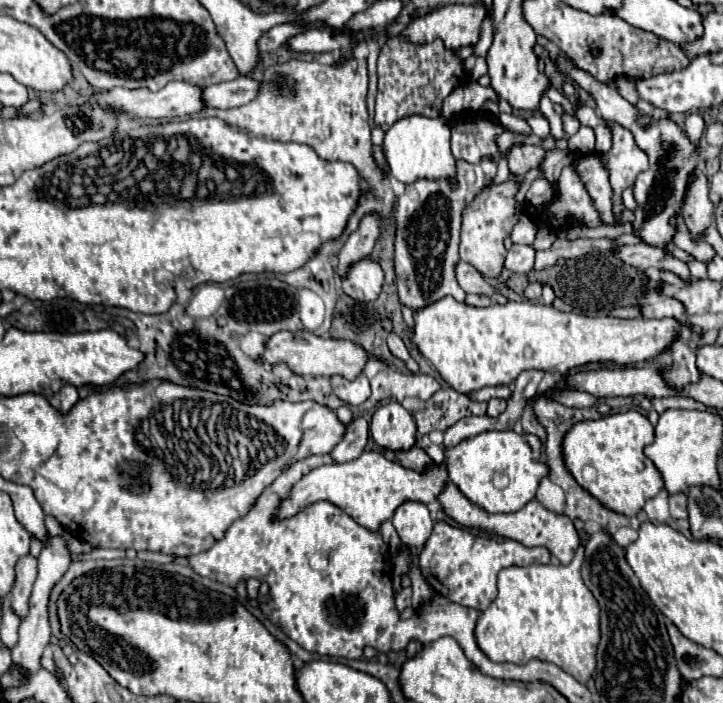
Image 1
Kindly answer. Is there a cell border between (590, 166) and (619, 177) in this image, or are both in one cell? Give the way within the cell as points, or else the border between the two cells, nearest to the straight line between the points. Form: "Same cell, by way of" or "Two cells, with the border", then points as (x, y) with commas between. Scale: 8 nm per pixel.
Two cells, with the border (595, 153), (595, 155), (604, 163), (604, 166), (606, 166), (606, 168), (608, 169), (610, 186), (612, 187), (612, 212), (615, 214), (614, 225)

